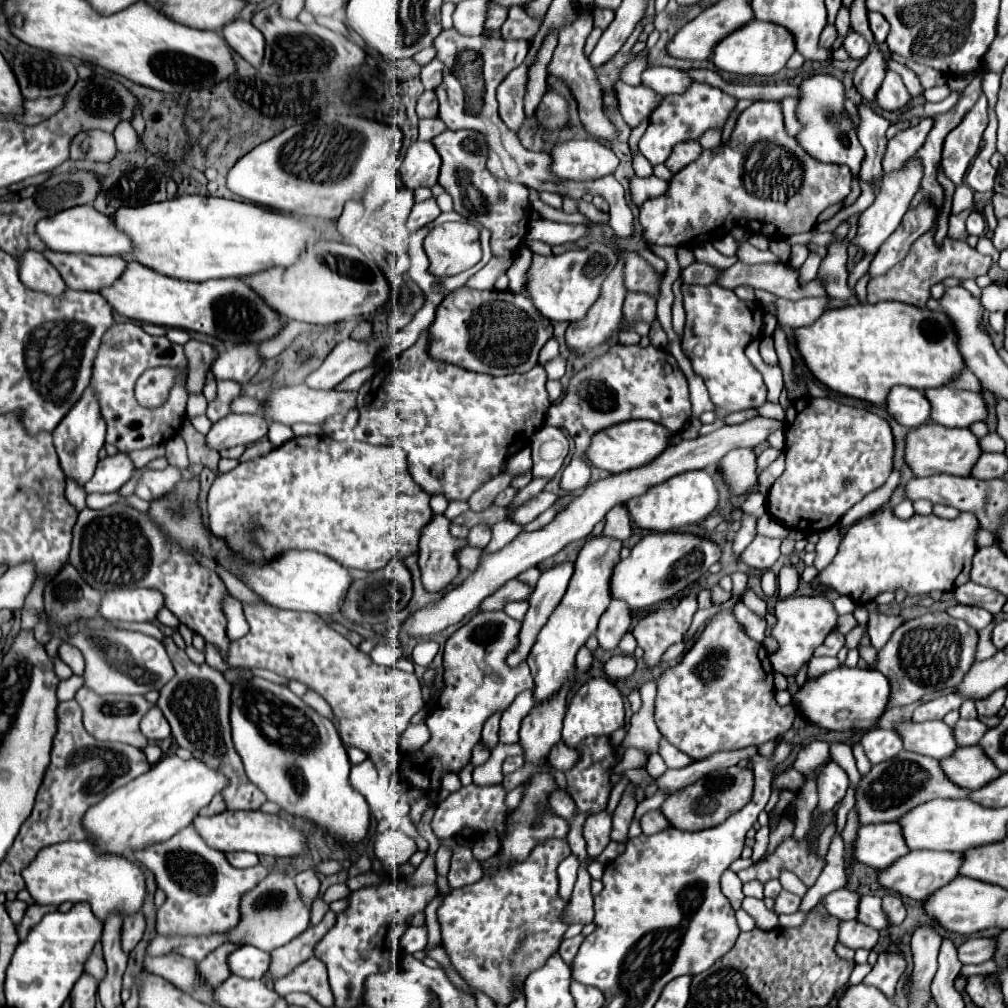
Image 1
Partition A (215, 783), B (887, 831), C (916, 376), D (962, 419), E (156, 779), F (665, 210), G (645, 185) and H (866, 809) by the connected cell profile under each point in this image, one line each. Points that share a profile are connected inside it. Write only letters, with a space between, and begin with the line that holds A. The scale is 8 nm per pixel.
A E
B
C
D
F
G
H

